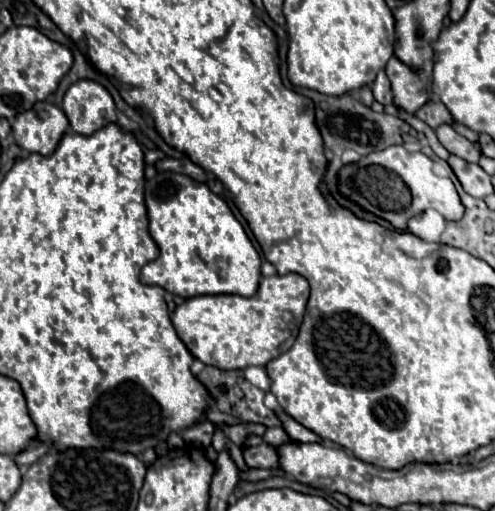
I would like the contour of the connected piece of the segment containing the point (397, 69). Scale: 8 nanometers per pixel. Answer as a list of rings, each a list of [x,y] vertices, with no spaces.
[[[391,57],[387,61],[385,73],[391,81],[393,95],[395,95],[395,105],[415,113],[431,93],[431,77],[427,71],[417,71],[413,73],[407,65],[403,65],[397,57]]]

